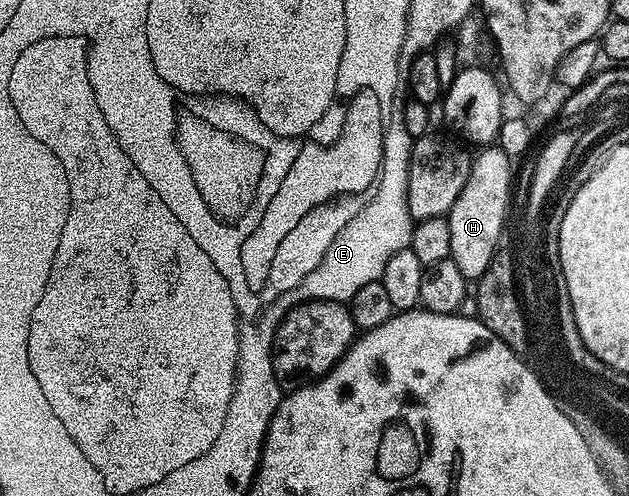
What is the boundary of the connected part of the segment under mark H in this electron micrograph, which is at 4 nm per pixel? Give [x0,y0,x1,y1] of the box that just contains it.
[445,145,513,281]

